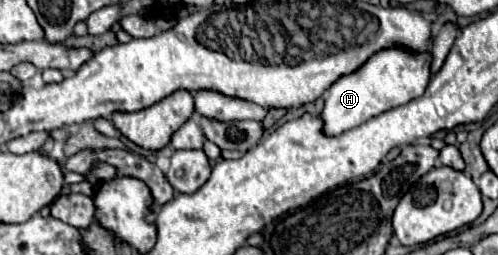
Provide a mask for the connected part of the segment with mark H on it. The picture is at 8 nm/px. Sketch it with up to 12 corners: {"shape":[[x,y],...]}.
{"shape":[[397,44],[341,76],[323,132],[343,134],[419,98],[431,50]]}

